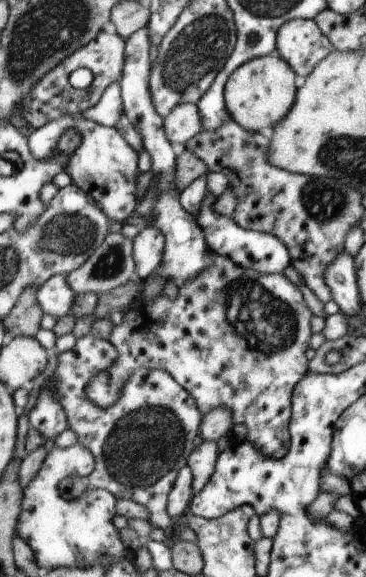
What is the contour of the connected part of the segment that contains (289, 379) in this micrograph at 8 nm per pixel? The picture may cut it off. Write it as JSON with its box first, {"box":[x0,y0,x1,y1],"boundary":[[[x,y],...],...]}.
{"box":[87,252,312,457],"boundary":[[[211,252],[208,269],[177,290],[174,299],[159,294],[141,309],[126,309],[107,339],[119,353],[112,357],[110,369],[92,377],[87,397],[100,405],[100,409],[106,409],[122,395],[127,379],[136,369],[162,369],[187,390],[203,414],[214,408],[228,409],[232,413],[232,424],[240,423],[246,427],[245,441],[256,445],[256,449],[268,457],[284,457],[290,447],[290,431],[287,429],[291,412],[290,394],[306,373],[302,349],[310,337],[308,321],[312,317],[300,291],[284,273],[261,274],[253,269],[244,269],[214,252]]]}

